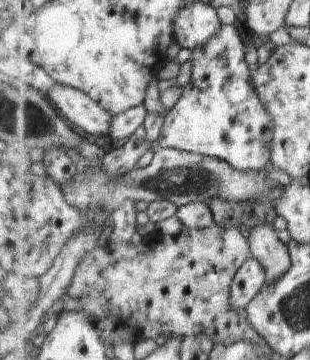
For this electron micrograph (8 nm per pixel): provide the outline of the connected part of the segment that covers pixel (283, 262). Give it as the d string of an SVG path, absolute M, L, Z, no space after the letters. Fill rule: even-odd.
M262 224L254 228L248 240L252 256L266 268L268 284L276 284L293 268L293 256L289 246L278 238L274 224Z

